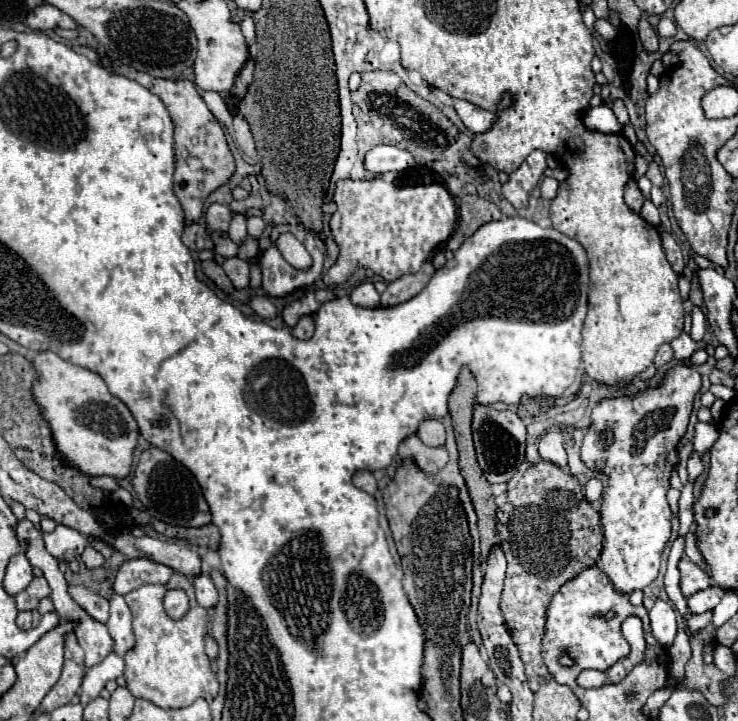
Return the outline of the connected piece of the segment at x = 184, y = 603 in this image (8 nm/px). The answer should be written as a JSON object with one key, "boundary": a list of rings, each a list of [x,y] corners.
{"boundary":[[[169,590],[164,597],[164,608],[168,616],[180,618],[190,609],[189,600],[183,590]]]}

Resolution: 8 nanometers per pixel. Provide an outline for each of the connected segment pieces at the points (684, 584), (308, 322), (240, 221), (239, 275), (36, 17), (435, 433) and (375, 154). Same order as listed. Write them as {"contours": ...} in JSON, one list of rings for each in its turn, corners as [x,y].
{"contours":[[[[680,560],[678,570],[680,570],[680,588],[682,588],[682,594],[686,598],[712,586],[710,576],[690,560]]],[[[302,316],[300,322],[292,328],[292,336],[298,340],[310,340],[314,332],[314,318],[312,316]]],[[[232,212],[232,222],[230,222],[230,230],[228,230],[228,236],[232,242],[236,244],[242,244],[246,240],[246,216],[240,214],[240,212]]],[[[226,258],[226,260],[224,260],[224,272],[228,274],[228,278],[232,280],[232,284],[234,284],[238,290],[248,286],[250,270],[248,270],[248,262],[246,262],[246,260]]],[[[44,4],[38,6],[36,12],[28,14],[26,26],[30,26],[32,30],[52,30],[52,28],[76,28],[78,24],[56,6]]],[[[434,418],[422,420],[416,434],[428,446],[444,446],[444,440],[446,440],[446,432],[444,432],[442,422],[434,420]]],[[[390,144],[374,146],[368,152],[368,156],[364,158],[364,166],[372,174],[384,174],[384,172],[390,172],[390,170],[402,172],[412,164],[414,164],[414,158],[412,158],[410,152],[404,152],[396,146],[390,146]]]]}

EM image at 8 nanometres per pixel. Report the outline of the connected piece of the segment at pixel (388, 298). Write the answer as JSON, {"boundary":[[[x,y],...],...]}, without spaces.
{"boundary":[[[426,262],[424,268],[420,268],[420,272],[400,276],[398,280],[390,282],[386,292],[382,294],[382,306],[396,306],[396,304],[402,304],[402,302],[414,298],[430,282],[434,270],[436,268],[432,266],[432,262]]]}

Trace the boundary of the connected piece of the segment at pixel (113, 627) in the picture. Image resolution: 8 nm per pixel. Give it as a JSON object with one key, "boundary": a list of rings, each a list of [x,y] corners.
{"boundary":[[[114,594],[110,600],[110,620],[106,622],[106,628],[114,640],[114,652],[118,656],[124,656],[136,646],[136,638],[132,632],[132,612],[122,596]]]}

